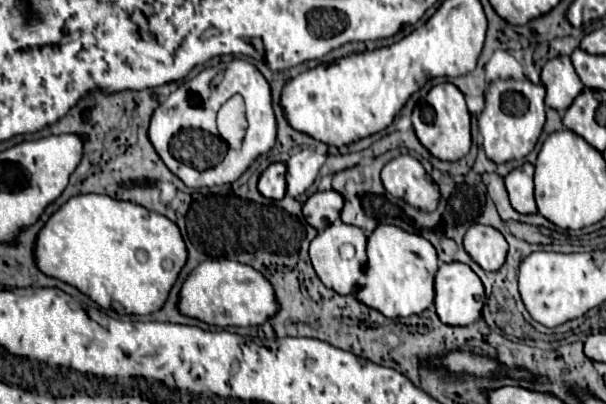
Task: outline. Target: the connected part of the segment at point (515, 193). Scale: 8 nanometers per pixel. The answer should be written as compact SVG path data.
M524 163L522 167L510 171L504 179L510 195L510 203L518 213L538 213L534 203L532 175L534 175L534 167L530 163Z

